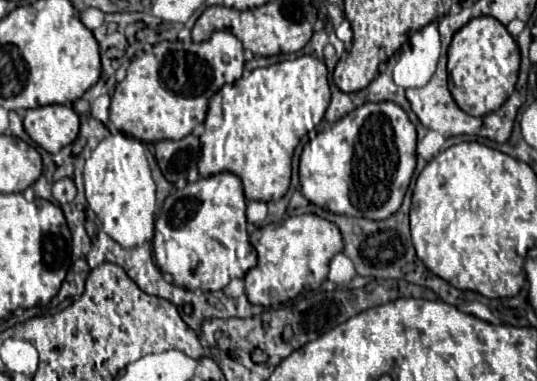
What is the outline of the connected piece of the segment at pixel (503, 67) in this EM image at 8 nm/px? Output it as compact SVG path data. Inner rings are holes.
M480 16L462 26L448 48L448 88L458 104L470 116L488 116L498 110L514 92L520 70L520 50L508 30L492 16Z

